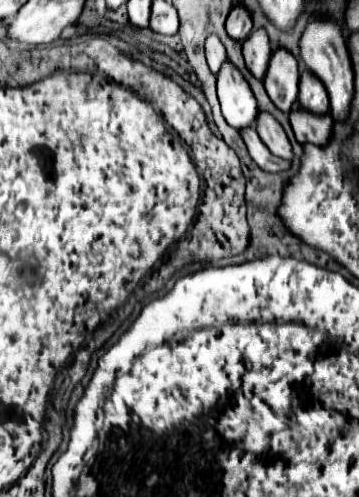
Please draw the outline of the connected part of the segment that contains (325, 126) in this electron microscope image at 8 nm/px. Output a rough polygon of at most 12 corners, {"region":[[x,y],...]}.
{"region":[[295,109],[289,115],[295,139],[325,147],[333,135],[331,115],[313,117]]}

